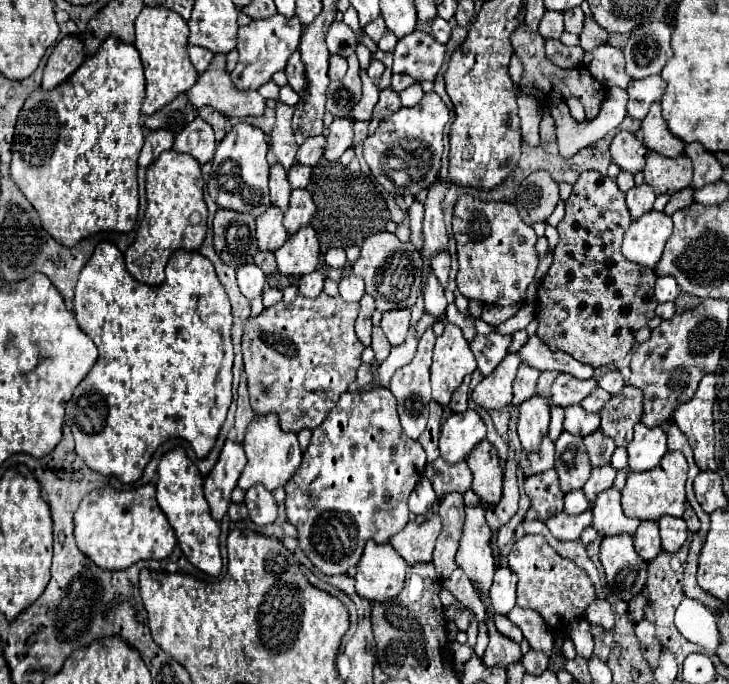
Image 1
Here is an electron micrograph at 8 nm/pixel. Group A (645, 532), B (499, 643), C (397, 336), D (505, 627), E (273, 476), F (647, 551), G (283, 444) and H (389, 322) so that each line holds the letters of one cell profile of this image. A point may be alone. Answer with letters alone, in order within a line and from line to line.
A F
B
C H
D
E G

